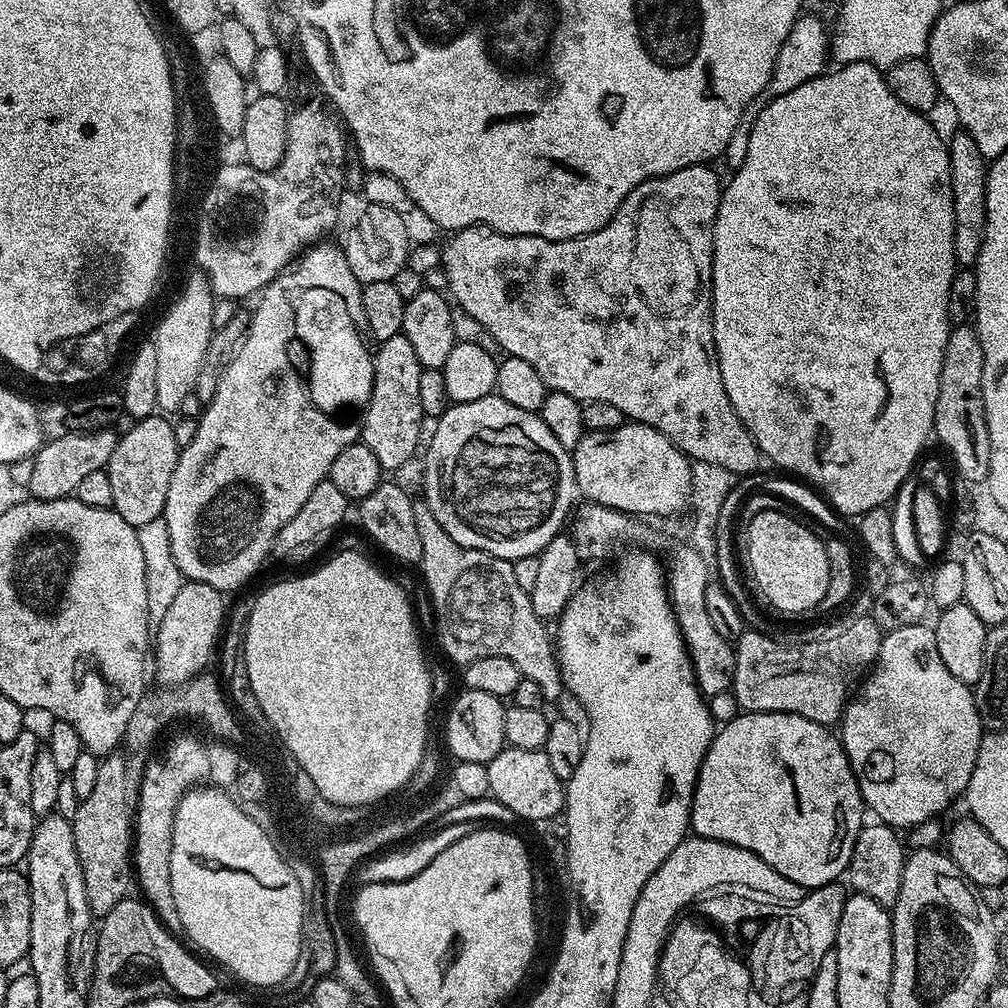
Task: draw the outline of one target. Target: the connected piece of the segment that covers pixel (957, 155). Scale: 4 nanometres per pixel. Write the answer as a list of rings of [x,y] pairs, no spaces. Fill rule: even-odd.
[[[956,130],[952,140],[947,141],[948,157],[950,158],[950,186],[954,202],[954,254],[960,266],[975,265],[978,254],[982,250],[984,223],[986,222],[986,182],[988,181],[988,164],[982,150],[974,143],[974,138],[963,130]]]

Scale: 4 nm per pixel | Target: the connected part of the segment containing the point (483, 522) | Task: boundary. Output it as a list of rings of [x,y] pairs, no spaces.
[[[491,394],[478,398],[476,401],[468,401],[465,404],[453,403],[438,417],[435,424],[436,429],[432,432],[432,441],[428,444],[428,453],[424,456],[425,497],[423,496],[423,499],[426,501],[428,509],[434,514],[434,518],[438,518],[442,530],[446,530],[446,534],[450,534],[450,538],[454,538],[454,542],[488,552],[490,555],[503,560],[514,561],[518,558],[539,554],[546,546],[546,542],[550,542],[554,537],[561,535],[563,528],[560,527],[563,526],[564,519],[566,519],[566,524],[578,500],[576,475],[574,474],[569,449],[562,447],[558,438],[554,438],[554,434],[550,434],[550,430],[546,430],[546,422],[542,422],[537,413],[518,410],[518,406],[510,406],[510,402],[506,402],[498,395]]]

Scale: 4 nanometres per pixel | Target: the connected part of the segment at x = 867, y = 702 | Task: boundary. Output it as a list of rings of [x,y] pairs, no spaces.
[[[927,623],[898,626],[897,628],[887,629],[883,633],[883,640],[878,650],[875,664],[870,671],[863,677],[858,691],[845,703],[844,711],[838,725],[838,735],[843,744],[850,766],[854,770],[854,778],[860,787],[860,793],[864,799],[867,811],[872,812],[877,821],[887,824],[895,830],[911,829],[922,820],[931,820],[939,817],[939,812],[944,812],[955,800],[959,801],[963,797],[966,786],[970,782],[970,774],[974,774],[974,762],[978,762],[978,746],[982,735],[982,725],[980,723],[980,711],[976,709],[976,698],[973,689],[969,685],[958,682],[950,670],[946,670],[946,665],[942,663],[942,658],[938,654],[938,642],[936,641],[936,629]]]

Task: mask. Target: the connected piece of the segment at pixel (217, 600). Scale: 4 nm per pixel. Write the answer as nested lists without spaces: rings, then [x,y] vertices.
[[[185,582],[182,590],[178,590],[170,610],[166,610],[166,616],[154,628],[156,676],[160,679],[158,681],[161,685],[181,685],[209,667],[208,659],[211,658],[216,646],[218,648],[218,641],[226,624],[224,600],[225,597],[218,590],[214,590],[214,586],[205,584]]]

